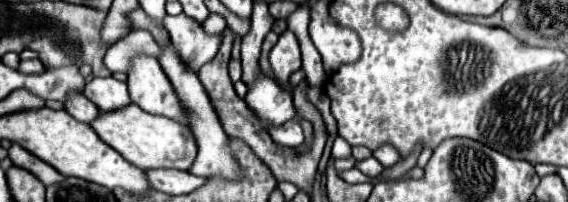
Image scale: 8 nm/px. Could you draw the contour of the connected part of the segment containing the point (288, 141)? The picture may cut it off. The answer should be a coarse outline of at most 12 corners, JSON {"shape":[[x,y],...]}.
{"shape":[[298,121],[268,129],[274,143],[298,147],[304,141]]}

